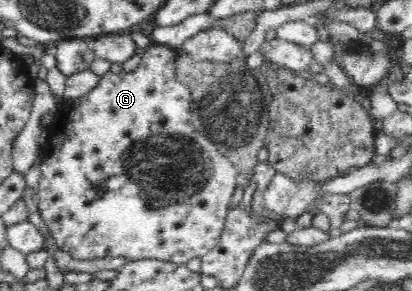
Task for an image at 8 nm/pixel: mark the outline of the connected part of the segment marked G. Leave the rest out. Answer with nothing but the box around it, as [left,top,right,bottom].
[38,43,237,264]

